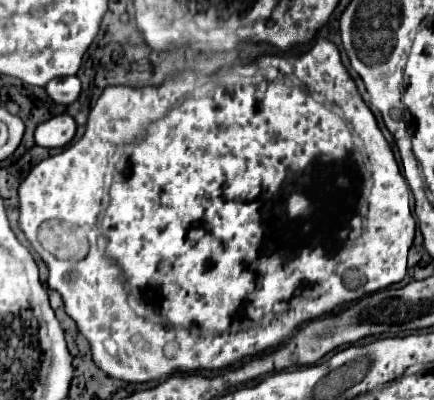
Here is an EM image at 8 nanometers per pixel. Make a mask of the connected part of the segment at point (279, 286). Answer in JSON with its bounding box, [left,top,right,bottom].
[19,38,416,384]

